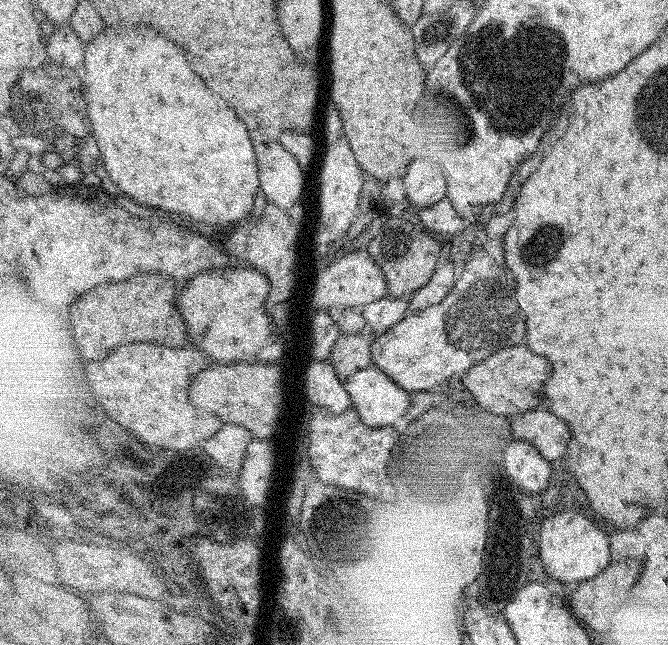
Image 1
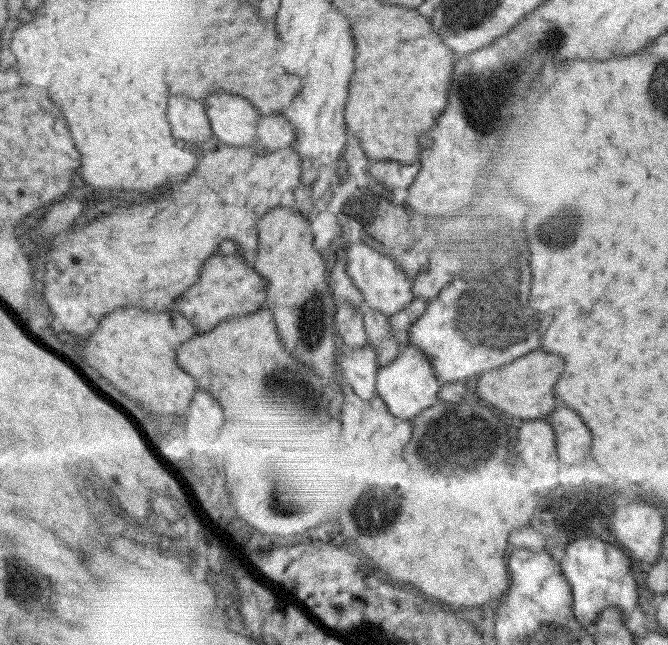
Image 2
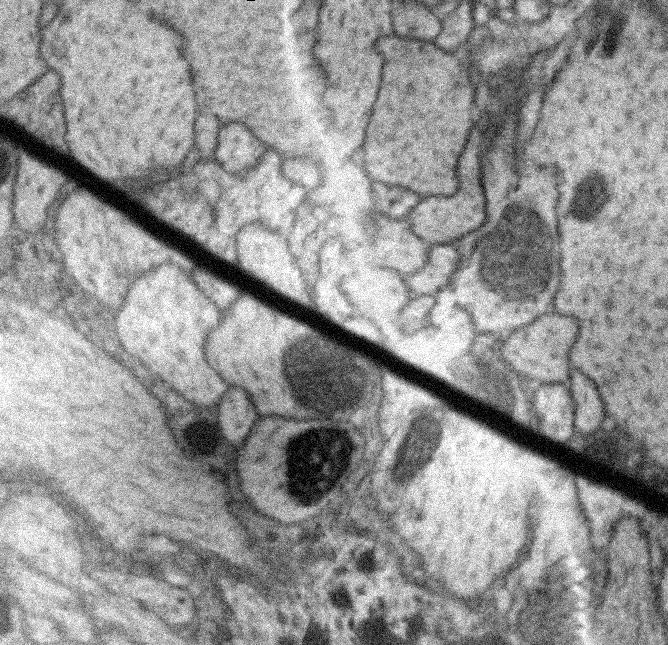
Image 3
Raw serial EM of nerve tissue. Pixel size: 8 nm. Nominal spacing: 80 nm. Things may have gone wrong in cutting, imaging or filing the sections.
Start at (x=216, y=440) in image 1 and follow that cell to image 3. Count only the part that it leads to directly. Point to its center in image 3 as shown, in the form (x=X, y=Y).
(x=237, y=415)

